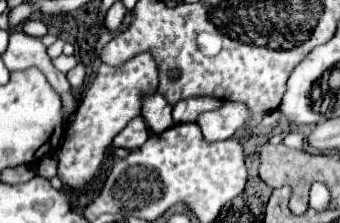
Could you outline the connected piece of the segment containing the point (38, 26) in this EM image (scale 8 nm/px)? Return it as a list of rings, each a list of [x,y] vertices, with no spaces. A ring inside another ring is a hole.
[[[30,18],[30,20],[24,20],[22,22],[22,30],[30,36],[36,36],[36,38],[42,38],[48,30],[46,30],[46,24],[38,18]]]

